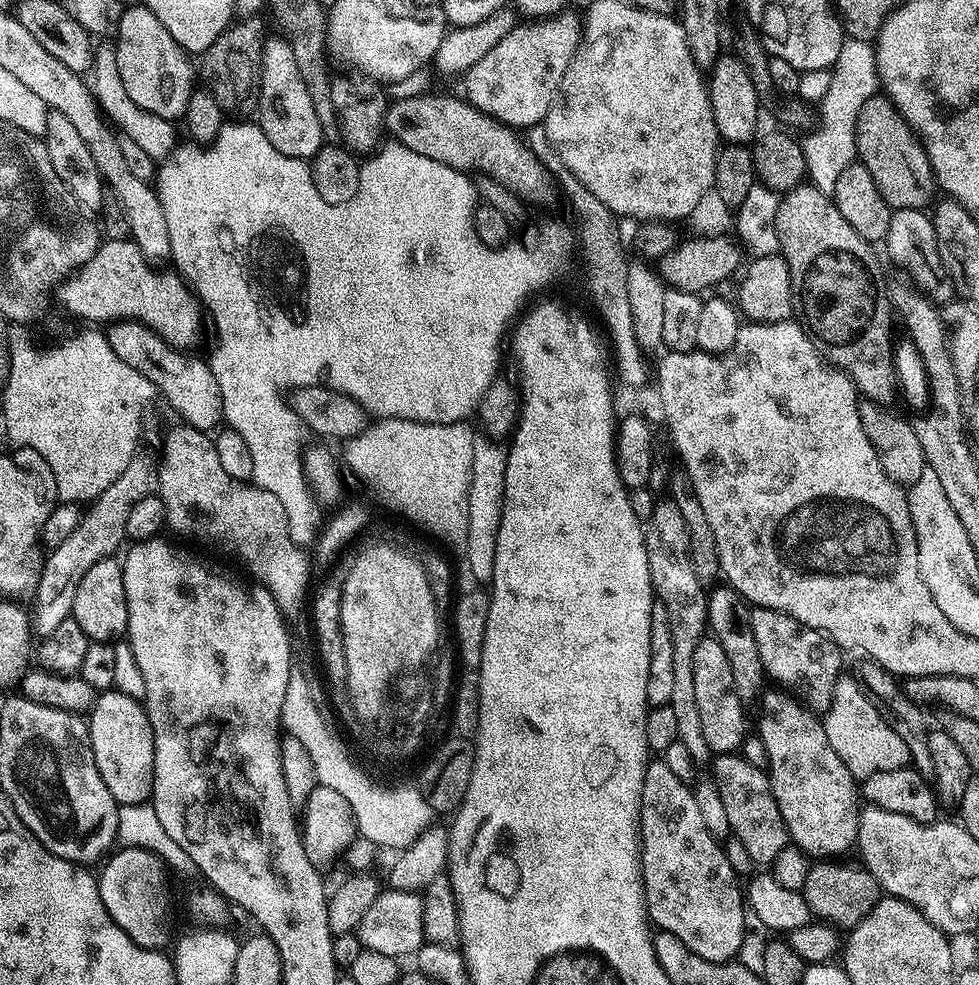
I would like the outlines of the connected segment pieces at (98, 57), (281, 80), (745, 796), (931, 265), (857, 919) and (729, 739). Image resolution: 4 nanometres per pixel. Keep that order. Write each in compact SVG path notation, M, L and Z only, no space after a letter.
M104 38L99 41L98 51L94 56L94 73L96 80L100 83L98 90L98 104L103 115L121 133L128 135L146 150L146 154L155 162L165 160L174 151L178 143L176 137L176 124L166 118L158 118L158 114L150 114L150 110L142 110L134 106L130 94L126 94L126 86L122 86L122 78L118 78L118 58L116 57L116 46L111 39Z
M284 38L269 39L264 46L258 123L262 134L270 138L270 146L290 158L311 161L326 144L294 53Z
M741 759L740 765L740 804L726 803L726 818L730 822L730 833L746 846L753 865L771 866L774 858L789 847L788 831L784 825L782 814L778 810L778 802L772 793L772 783L768 781L767 771L752 766Z
M919 208L895 209L890 218L890 230L886 230L886 238L882 241L883 247L888 247L889 256L902 268L905 268L907 277L937 306L951 304L957 299L956 287L948 276L946 266L942 262L942 254L938 254L938 238L934 234L932 217L927 211Z
M816 862L813 863L810 874L806 874L804 897L806 906L810 906L813 917L817 921L831 924L840 930L854 929L874 909L881 900L880 884L863 866L855 868L844 862Z
M703 638L698 642L693 656L693 672L695 701L699 717L702 718L703 737L706 738L713 753L735 753L744 743L746 735L744 729L746 704L738 698L738 690L734 690L734 674L730 674L730 662L716 640Z

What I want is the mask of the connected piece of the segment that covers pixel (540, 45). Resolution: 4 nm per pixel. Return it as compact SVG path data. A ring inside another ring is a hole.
M571 10L556 13L555 16L546 16L543 18L533 19L532 24L524 24L524 22L517 23L514 30L510 30L510 34L506 34L506 38L502 38L502 42L498 42L498 46L494 46L494 50L490 50L490 54L485 54L479 62L474 62L474 66L469 72L463 73L462 80L464 80L464 92L467 103L471 104L473 108L484 113L486 116L492 117L497 124L503 124L512 130L517 128L532 128L541 123L544 117L548 115L548 111L552 109L553 104L557 103L558 93L560 91L560 83L566 74L566 70L570 66L572 59L576 57L576 51L580 49L582 37L584 34L584 25L581 17L576 17Z

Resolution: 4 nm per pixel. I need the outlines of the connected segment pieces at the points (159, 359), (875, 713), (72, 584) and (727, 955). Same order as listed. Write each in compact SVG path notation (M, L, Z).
M118 320L109 323L106 335L114 354L126 362L133 370L138 370L142 378L150 378L157 393L180 415L179 419L190 428L211 433L212 427L222 420L222 398L218 390L218 378L214 378L207 359L185 355L167 344L153 328L147 328L138 320Z
M842 674L834 686L834 698L828 711L823 713L822 723L826 730L826 738L830 738L830 746L834 746L834 754L846 762L846 770L857 782L870 778L870 774L878 774L878 770L898 770L909 767L910 761L906 742L890 730L880 709L868 700L859 679L855 675Z
M143 458L132 460L130 466L122 474L118 474L118 479L110 482L102 495L87 505L88 513L85 511L81 515L74 532L66 542L47 553L48 561L44 568L42 564L36 581L36 605L30 608L30 619L37 637L49 636L64 619L71 617L78 582L86 578L86 570L90 570L94 562L115 557L121 551L120 543L125 543L126 540L126 521L130 510L134 510L134 505L142 502L142 498L153 495L157 488L158 472L153 461L151 464Z
M663 758L649 759L642 782L642 798L640 799L640 879L644 882L644 907L647 919L659 931L672 934L678 942L682 942L682 946L686 946L698 958L714 964L727 964L735 961L740 954L742 938L744 937L746 896L742 891L741 877L736 875L734 866L730 866L730 862L726 858L723 843L714 834L710 834L710 830L706 830L706 822L702 819L701 812L698 811L698 802L694 802L694 794L688 783L689 781L685 777L674 774L674 770L670 770L670 766Z

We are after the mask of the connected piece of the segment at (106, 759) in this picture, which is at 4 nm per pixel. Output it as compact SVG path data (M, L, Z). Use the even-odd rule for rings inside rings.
M104 690L86 716L94 750L94 762L106 790L117 805L143 804L151 801L154 786L154 734L148 712L141 701L115 690Z

